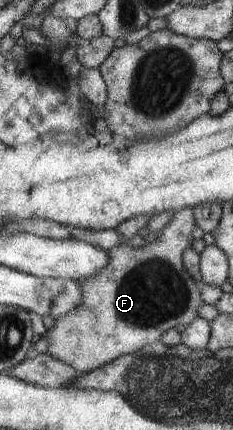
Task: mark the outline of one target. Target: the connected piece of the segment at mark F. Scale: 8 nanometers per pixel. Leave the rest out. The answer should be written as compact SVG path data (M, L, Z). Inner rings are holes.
M188 207L187 210L182 210L174 214L174 217L169 221L169 223L157 232L159 238L157 238L154 242L148 243L144 245L144 247L135 247L122 243L122 245L118 245L118 247L115 247L112 251L110 251L112 253L112 261L108 263L108 266L104 267L100 273L96 273L96 275L88 277L88 279L79 280L80 287L83 290L83 301L80 302L79 307L76 310L68 311L67 314L62 315L62 317L56 321L54 328L49 329L46 333L46 337L49 341L48 351L54 357L58 357L60 361L64 361L64 363L68 363L68 365L75 367L78 373L84 374L88 373L88 371L95 370L98 367L102 367L103 365L106 365L106 363L110 363L122 355L142 350L144 346L150 345L162 338L164 333L166 333L169 329L178 327L178 325L190 325L195 318L198 318L198 309L200 309L200 305L204 303L202 295L200 294L201 284L199 284L191 275L191 272L187 270L186 263L184 263L183 259L184 252L190 248L193 241L192 231L195 226L196 220L194 208Z

